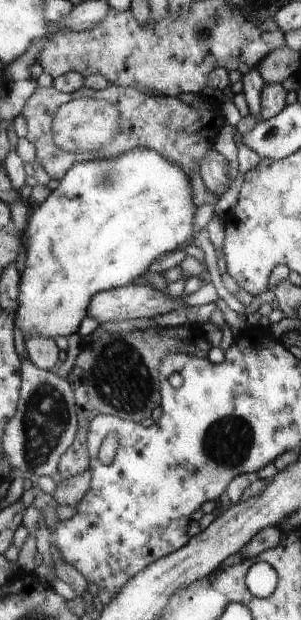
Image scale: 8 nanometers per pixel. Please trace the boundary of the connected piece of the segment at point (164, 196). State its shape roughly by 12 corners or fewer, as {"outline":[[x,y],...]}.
{"outline":[[157,150],[73,165],[27,219],[24,339],[78,331],[192,235]]}

